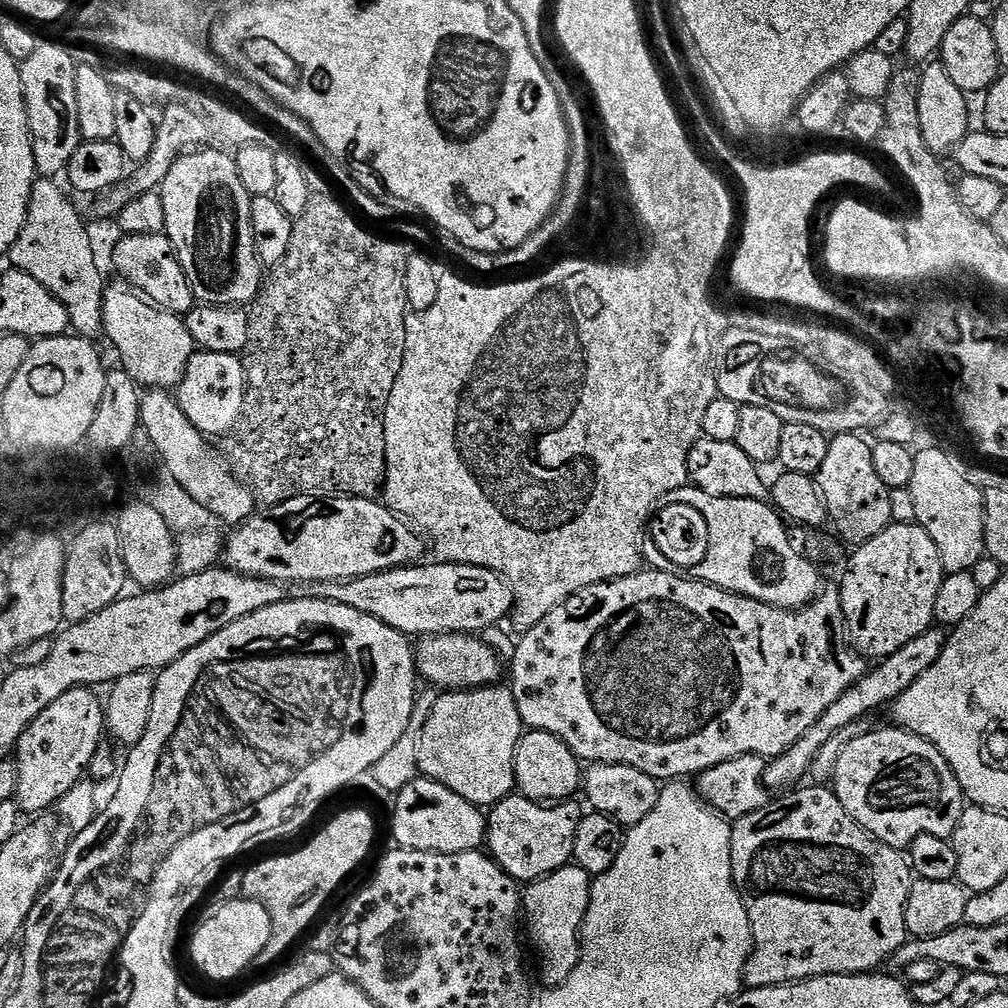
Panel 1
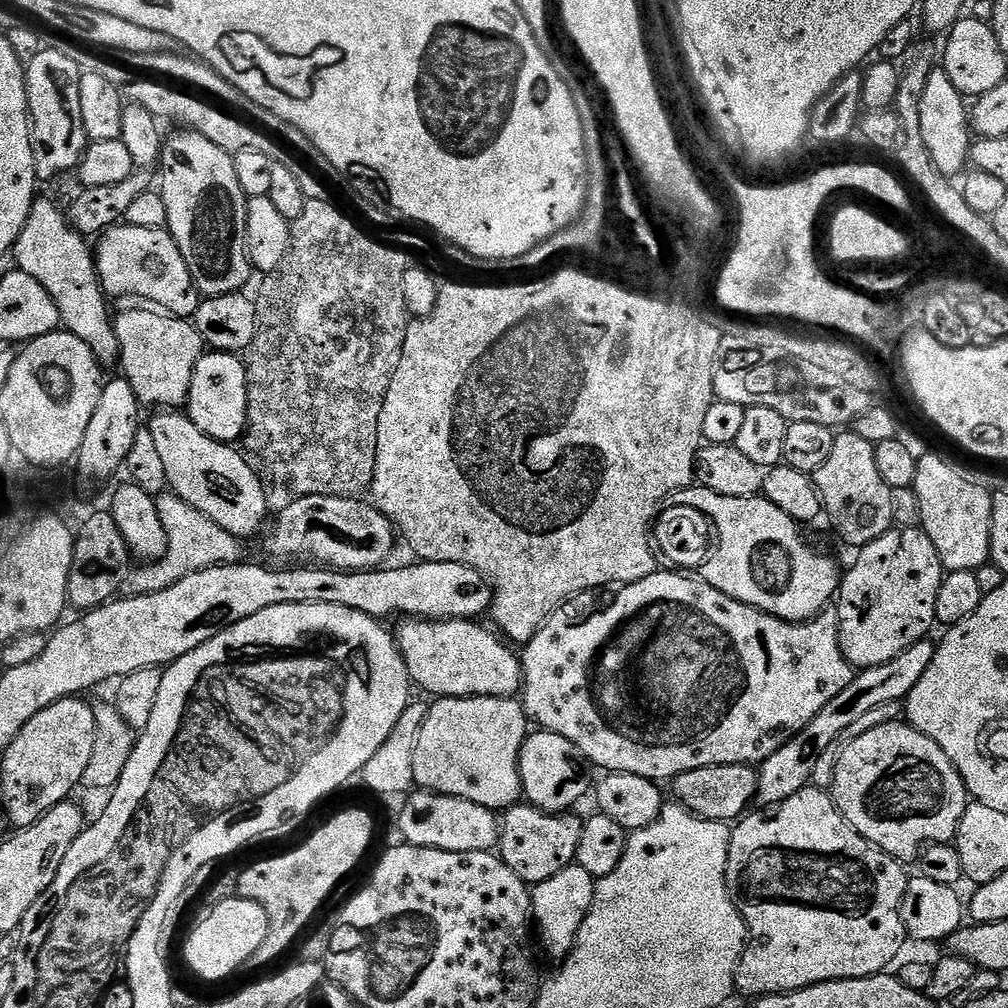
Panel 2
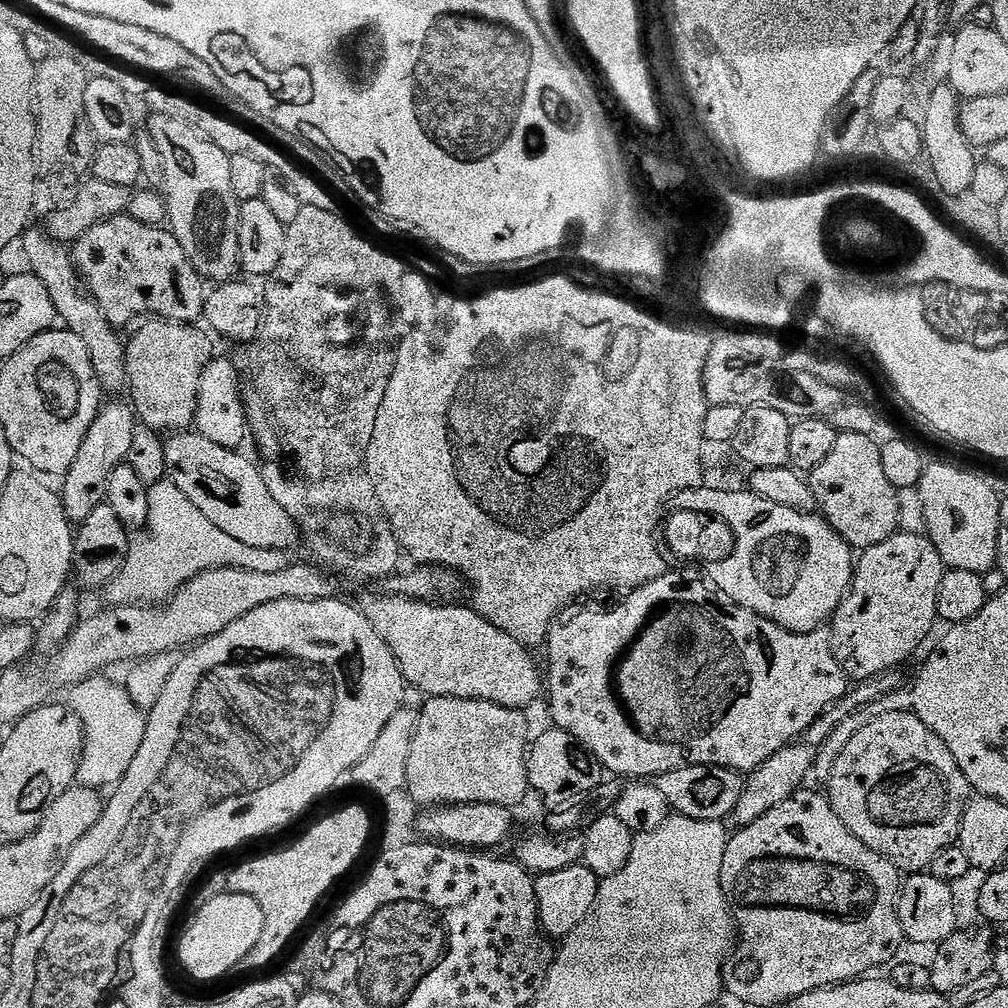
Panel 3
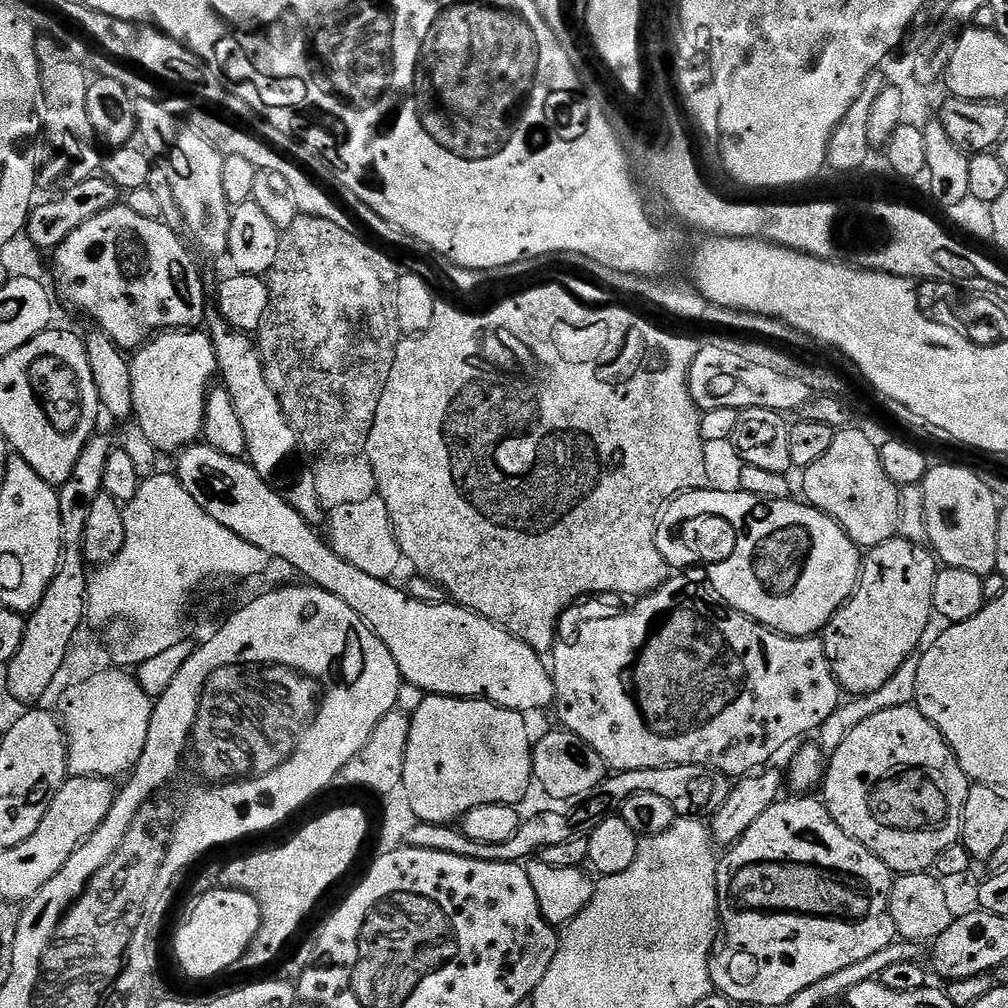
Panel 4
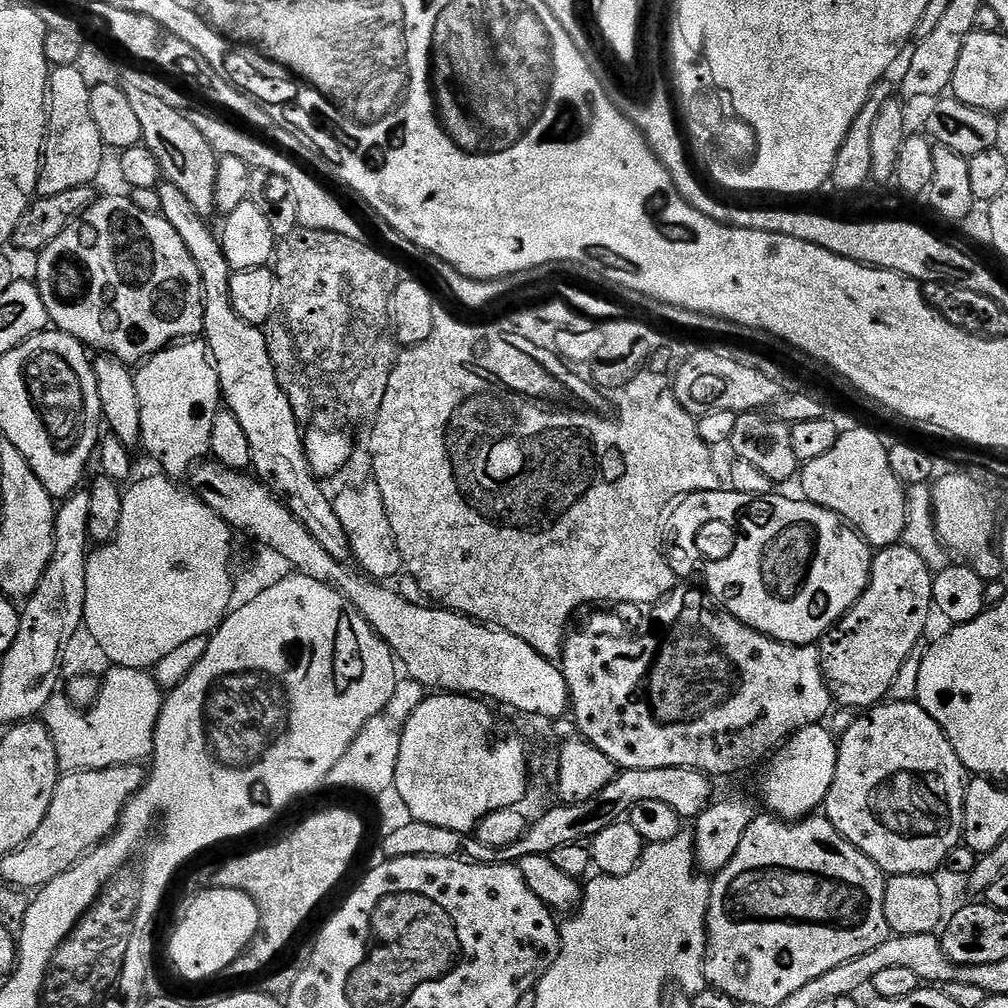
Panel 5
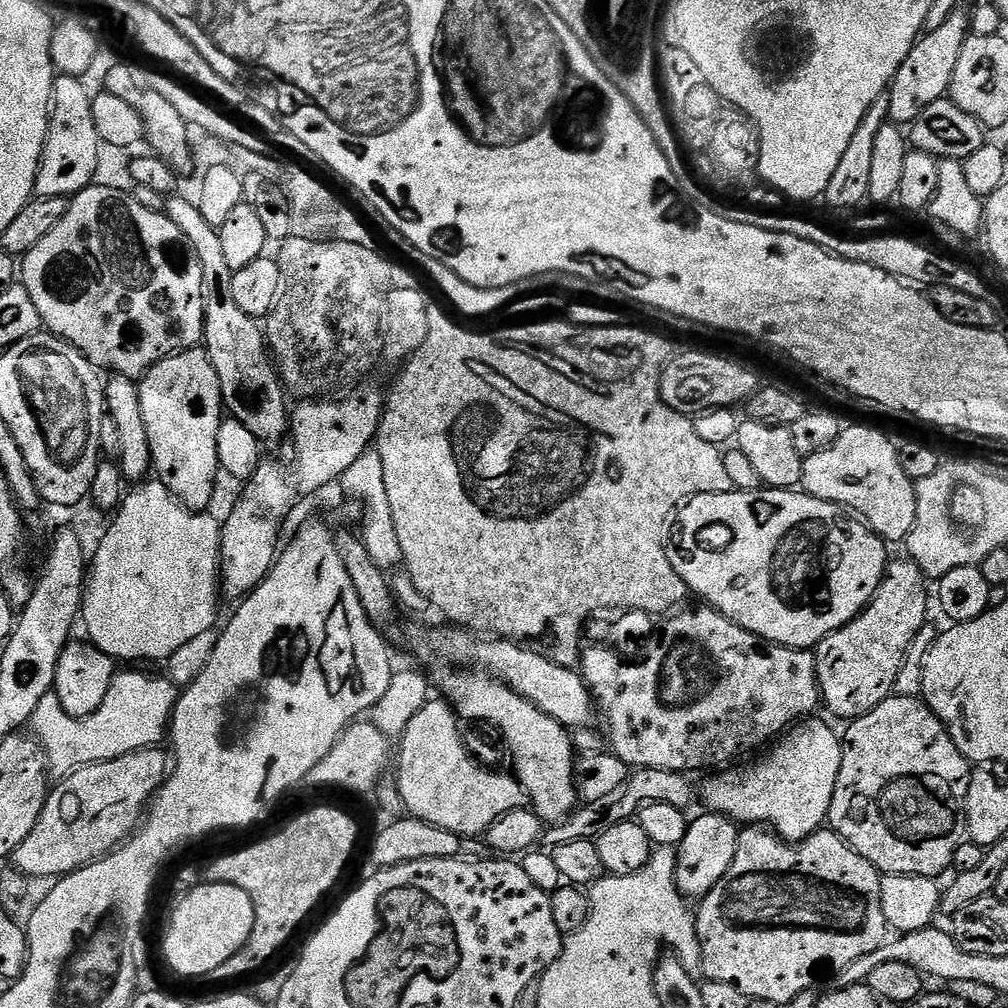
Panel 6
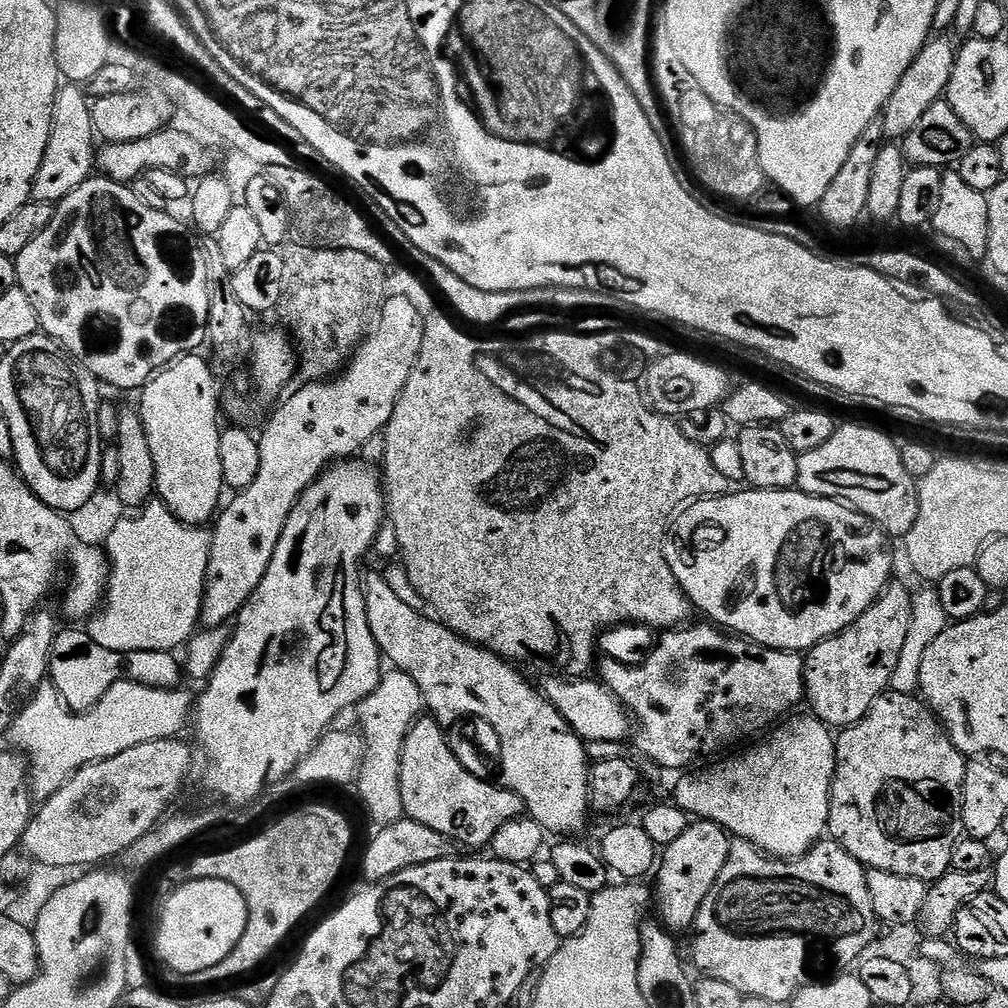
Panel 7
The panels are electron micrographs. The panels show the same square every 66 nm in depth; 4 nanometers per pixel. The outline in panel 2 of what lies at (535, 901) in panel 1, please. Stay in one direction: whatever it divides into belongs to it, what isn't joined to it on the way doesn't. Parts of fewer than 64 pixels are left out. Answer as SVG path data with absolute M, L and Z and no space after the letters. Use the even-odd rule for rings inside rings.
M573 862L569 868L563 868L561 872L554 874L554 878L546 878L546 882L535 885L535 887L531 889L534 928L535 931L536 928L540 931L540 940L544 943L544 948L550 955L567 958L572 952L572 947L576 945L576 939L578 938L578 930L582 926L582 922L594 902L595 893L596 880L586 870L582 870L580 865L575 862Z

